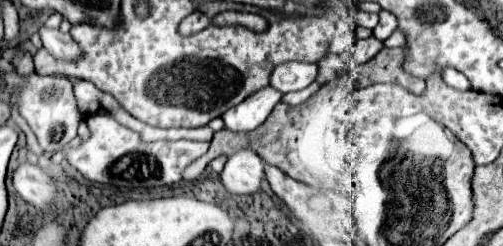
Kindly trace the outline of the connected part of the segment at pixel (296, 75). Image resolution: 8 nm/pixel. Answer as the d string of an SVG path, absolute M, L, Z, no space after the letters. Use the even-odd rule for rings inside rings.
M281 63L275 65L269 85L281 93L291 93L307 87L317 77L317 65L313 63Z

